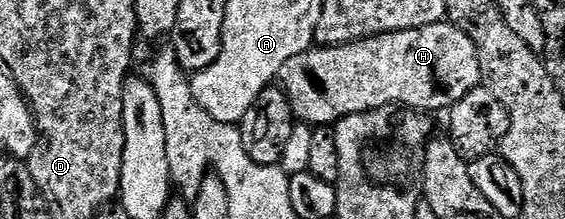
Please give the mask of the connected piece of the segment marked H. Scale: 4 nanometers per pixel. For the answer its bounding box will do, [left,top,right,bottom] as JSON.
[279,20,482,126]

